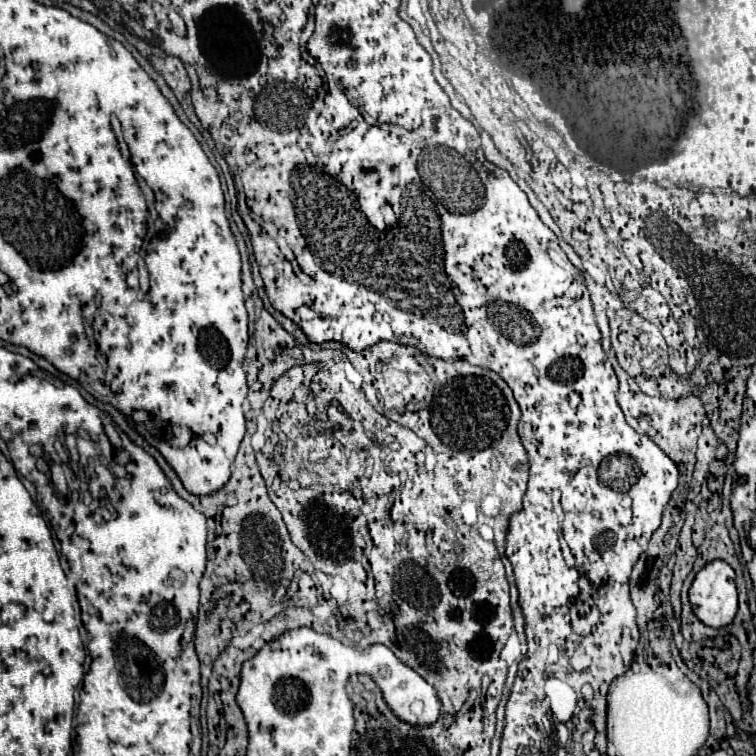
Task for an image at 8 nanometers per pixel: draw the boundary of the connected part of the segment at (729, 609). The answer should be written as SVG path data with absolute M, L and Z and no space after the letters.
M724 560L708 562L690 586L690 604L702 624L712 628L728 626L738 612L736 574Z

